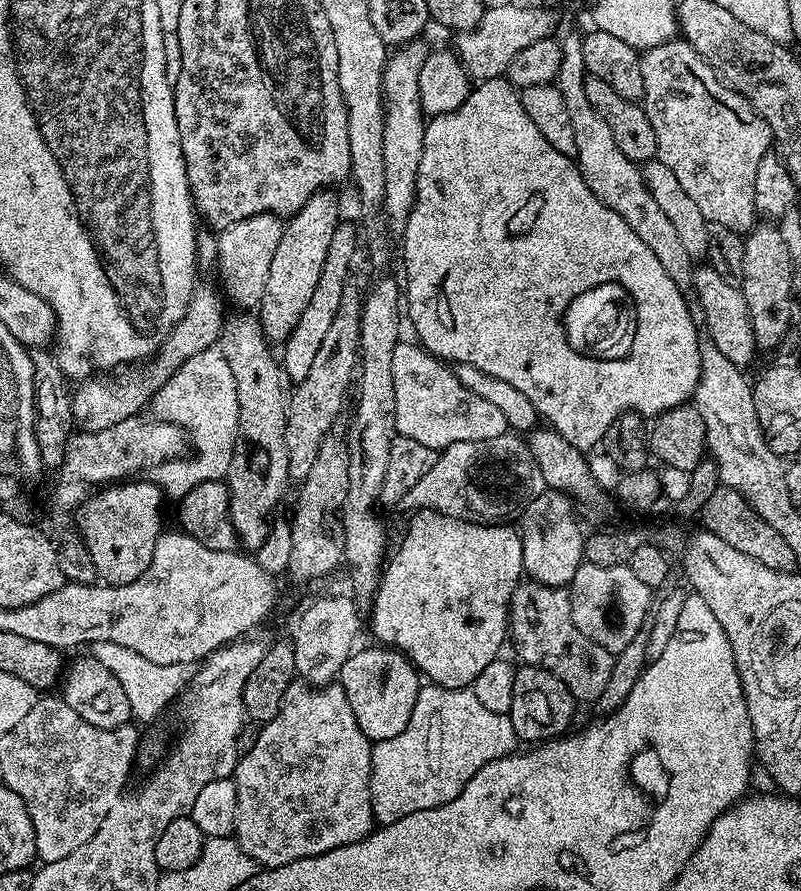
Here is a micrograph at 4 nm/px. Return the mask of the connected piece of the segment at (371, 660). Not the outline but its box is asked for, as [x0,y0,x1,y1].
[338,646,422,742]

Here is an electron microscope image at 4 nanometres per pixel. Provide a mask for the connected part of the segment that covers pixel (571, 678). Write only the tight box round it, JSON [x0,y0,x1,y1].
[510,582,613,702]

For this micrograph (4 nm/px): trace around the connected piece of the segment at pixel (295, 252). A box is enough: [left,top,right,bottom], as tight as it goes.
[258,190,342,342]

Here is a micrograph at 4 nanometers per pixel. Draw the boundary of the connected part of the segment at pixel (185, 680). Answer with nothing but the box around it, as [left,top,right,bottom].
[94,644,194,720]

